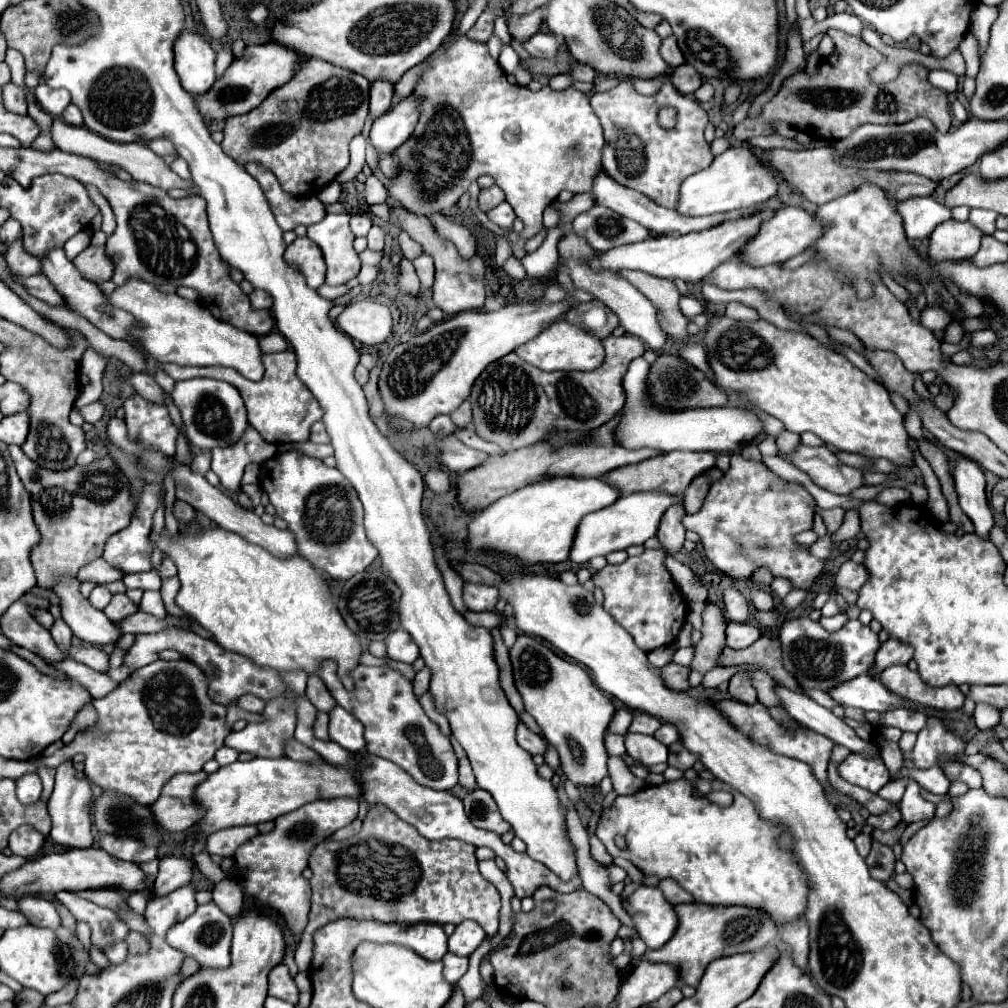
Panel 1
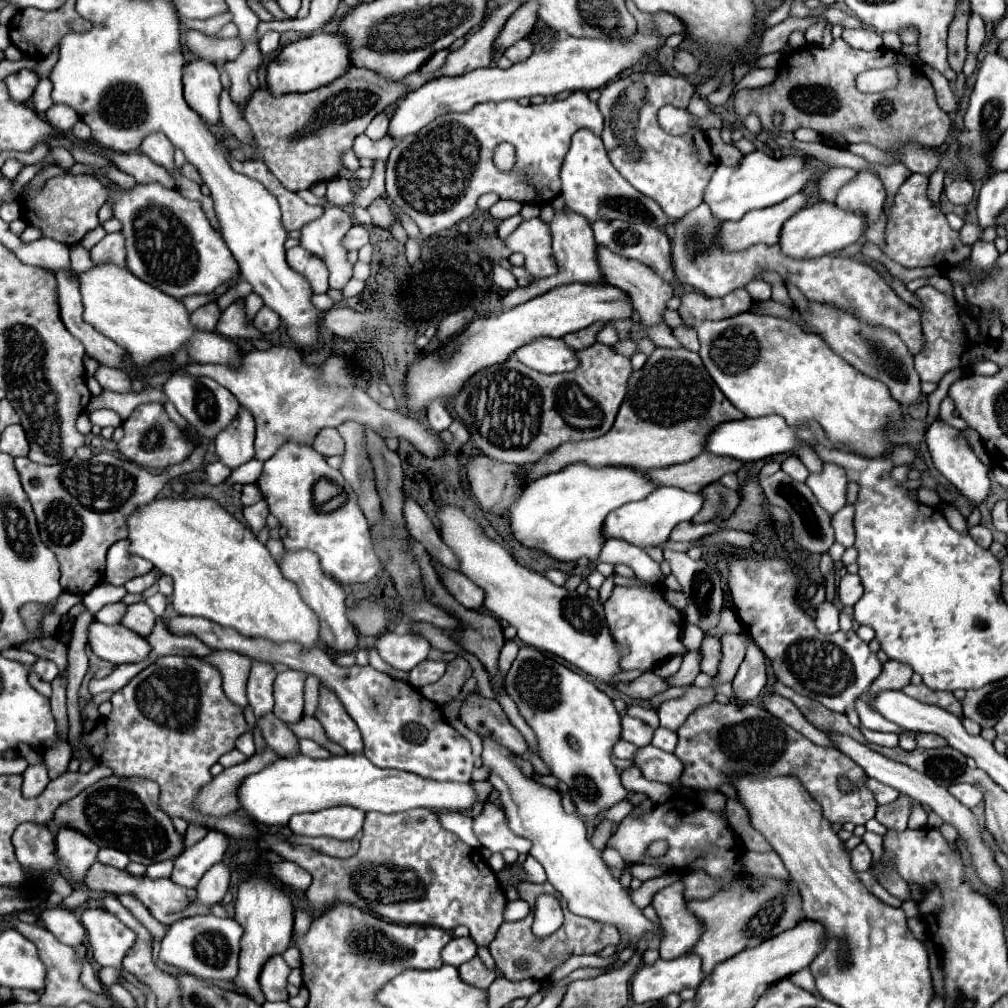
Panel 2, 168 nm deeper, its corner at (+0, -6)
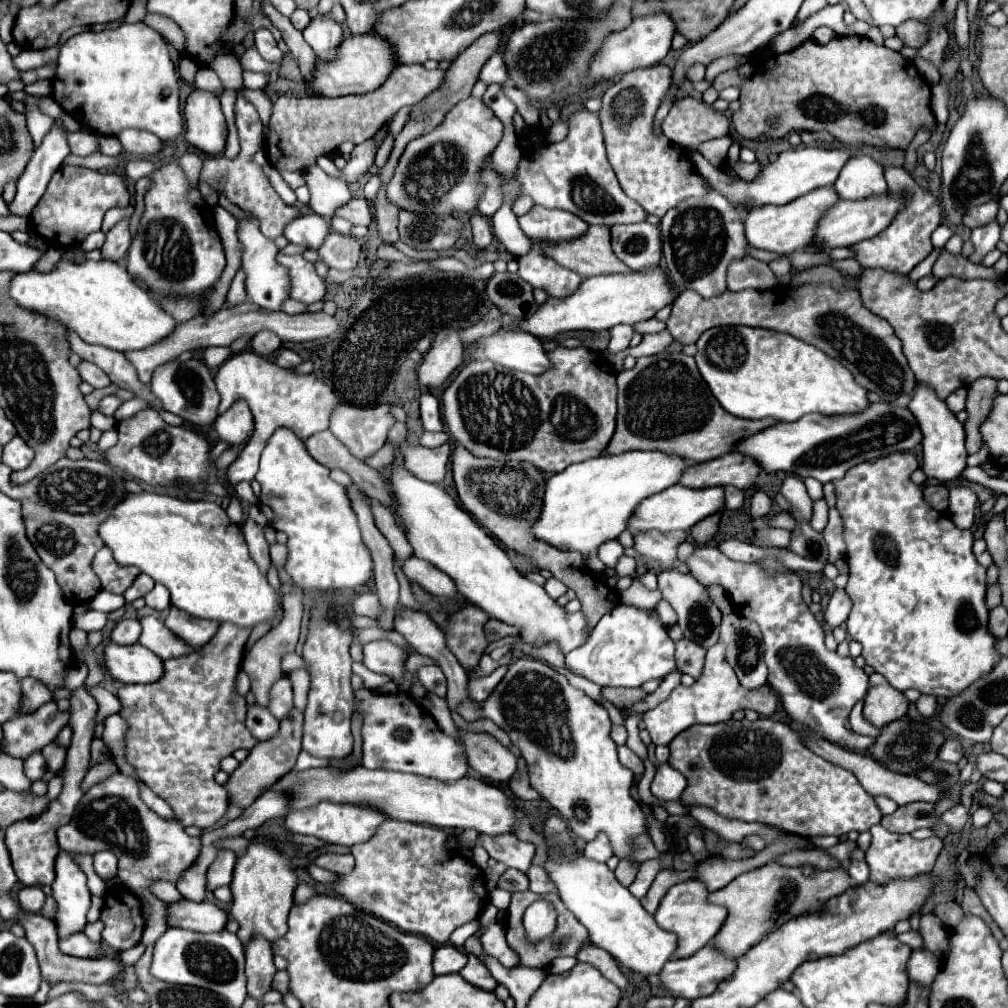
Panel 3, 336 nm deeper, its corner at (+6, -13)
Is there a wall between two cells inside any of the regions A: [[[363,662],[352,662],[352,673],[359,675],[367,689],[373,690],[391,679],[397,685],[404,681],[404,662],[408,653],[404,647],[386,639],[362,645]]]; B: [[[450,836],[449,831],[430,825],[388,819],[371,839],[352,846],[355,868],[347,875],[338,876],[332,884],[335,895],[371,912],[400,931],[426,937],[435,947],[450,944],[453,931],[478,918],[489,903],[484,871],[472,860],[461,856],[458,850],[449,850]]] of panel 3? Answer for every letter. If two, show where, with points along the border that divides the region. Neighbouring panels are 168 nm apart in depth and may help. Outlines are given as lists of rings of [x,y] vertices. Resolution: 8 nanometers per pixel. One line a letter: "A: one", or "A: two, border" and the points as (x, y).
A: two, border (363, 662), (367, 668), (377, 673), (388, 675), (391, 678)
B: one

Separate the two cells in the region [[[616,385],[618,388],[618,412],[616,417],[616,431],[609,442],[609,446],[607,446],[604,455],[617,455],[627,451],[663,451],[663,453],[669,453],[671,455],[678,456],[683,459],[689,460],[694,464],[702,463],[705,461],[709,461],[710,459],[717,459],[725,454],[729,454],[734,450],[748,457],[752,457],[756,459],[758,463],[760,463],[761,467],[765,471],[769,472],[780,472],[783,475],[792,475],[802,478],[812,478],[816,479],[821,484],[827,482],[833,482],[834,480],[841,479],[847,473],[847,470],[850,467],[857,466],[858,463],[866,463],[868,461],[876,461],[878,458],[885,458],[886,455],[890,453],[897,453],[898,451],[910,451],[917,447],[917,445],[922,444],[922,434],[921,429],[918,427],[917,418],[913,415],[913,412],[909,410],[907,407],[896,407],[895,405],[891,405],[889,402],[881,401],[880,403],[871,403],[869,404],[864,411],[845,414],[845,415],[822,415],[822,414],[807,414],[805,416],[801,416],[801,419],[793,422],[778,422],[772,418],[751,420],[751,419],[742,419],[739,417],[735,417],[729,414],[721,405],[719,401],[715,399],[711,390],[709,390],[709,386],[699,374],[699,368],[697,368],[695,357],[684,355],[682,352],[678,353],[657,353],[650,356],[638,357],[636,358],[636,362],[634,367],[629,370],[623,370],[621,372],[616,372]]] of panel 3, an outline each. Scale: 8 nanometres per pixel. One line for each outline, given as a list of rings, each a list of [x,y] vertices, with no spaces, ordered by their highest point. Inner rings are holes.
[[[661,352],[638,357],[632,369],[616,372],[616,385],[618,388],[616,431],[604,455],[617,455],[636,450],[663,451],[694,464],[702,463],[733,452],[738,443],[778,422],[772,418],[751,420],[729,414],[721,407],[699,374],[695,357],[684,355],[682,352],[671,354]]]
[[[889,402],[869,404],[864,411],[845,415],[807,414],[793,422],[777,422],[764,431],[756,432],[738,443],[734,450],[748,457],[756,459],[765,471],[780,472],[783,475],[792,475],[802,478],[816,479],[821,484],[841,479],[850,467],[858,463],[876,461],[885,458],[890,453],[910,451],[922,444],[921,429],[918,427],[917,418],[907,407],[896,407]]]

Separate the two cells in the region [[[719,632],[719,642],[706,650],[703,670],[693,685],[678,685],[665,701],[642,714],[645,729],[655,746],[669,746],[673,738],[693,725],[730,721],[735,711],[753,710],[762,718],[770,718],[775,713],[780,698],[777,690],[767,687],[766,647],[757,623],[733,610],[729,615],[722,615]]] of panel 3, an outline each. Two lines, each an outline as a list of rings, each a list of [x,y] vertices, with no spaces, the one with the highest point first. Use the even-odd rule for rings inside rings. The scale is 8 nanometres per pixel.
[[[733,610],[729,615],[722,615],[719,632],[719,642],[725,645],[725,660],[735,671],[742,687],[749,690],[767,687],[768,667],[764,660],[766,647],[762,643],[762,633],[757,623]]]
[[[718,642],[706,650],[703,670],[693,685],[685,687],[680,684],[675,687],[665,701],[642,714],[642,720],[655,746],[669,746],[673,738],[693,725],[725,723],[732,719],[735,711],[753,710],[762,718],[770,718],[779,704],[777,690],[770,687],[758,690],[742,687],[735,671],[725,660],[725,645]]]

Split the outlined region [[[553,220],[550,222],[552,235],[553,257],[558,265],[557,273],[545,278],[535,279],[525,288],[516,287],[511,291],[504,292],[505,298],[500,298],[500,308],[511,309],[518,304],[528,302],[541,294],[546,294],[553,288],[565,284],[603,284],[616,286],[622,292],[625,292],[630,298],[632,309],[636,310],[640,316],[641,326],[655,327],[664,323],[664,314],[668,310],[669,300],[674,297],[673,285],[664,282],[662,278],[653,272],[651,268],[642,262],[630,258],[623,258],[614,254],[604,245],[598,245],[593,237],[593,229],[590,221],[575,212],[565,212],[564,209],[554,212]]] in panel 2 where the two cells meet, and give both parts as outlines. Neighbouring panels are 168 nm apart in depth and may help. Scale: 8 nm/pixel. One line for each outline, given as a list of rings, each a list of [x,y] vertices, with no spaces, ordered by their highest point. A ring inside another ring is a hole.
[[[564,209],[556,210],[554,212],[553,220],[550,222],[550,229],[552,235],[552,252],[553,257],[558,265],[557,273],[545,278],[535,279],[531,284],[525,288],[516,287],[511,291],[504,292],[505,298],[500,298],[500,308],[511,309],[518,304],[528,302],[541,294],[546,294],[553,288],[563,286],[565,284],[603,284],[606,280],[603,273],[600,271],[599,257],[596,255],[598,252],[598,244],[596,244],[593,237],[593,229],[591,228],[590,221],[585,219],[575,212],[565,212]]]
[[[598,245],[596,255],[599,257],[600,271],[603,273],[606,283],[610,286],[616,286],[630,298],[632,309],[636,310],[640,316],[641,326],[655,327],[664,323],[664,314],[668,310],[669,300],[674,297],[673,285],[664,282],[656,272],[653,272],[642,262],[618,256],[605,248],[604,245]]]

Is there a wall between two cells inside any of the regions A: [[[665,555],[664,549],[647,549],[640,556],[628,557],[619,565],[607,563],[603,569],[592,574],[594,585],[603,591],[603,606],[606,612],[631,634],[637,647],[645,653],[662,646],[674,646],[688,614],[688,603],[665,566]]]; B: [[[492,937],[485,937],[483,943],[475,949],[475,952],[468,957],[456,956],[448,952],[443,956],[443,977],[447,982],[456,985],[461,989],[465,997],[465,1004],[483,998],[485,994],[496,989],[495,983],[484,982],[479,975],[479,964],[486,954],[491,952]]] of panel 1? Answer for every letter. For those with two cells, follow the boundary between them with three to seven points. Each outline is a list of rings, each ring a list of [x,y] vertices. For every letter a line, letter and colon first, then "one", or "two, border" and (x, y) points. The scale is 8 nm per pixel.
A: one
B: two, border (468, 956), (467, 969), (456, 982), (456, 985)

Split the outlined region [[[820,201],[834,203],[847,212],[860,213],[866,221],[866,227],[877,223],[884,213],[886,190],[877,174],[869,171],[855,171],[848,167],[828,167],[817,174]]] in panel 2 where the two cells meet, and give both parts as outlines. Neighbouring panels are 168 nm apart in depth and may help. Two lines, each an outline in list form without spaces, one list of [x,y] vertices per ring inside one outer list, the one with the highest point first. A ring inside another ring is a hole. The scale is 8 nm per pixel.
[[[828,167],[817,174],[820,201],[823,203],[834,203],[839,189],[850,180],[854,180],[858,171],[848,167]]]
[[[858,171],[854,180],[839,189],[834,202],[847,212],[860,213],[866,221],[866,227],[877,223],[884,213],[886,190],[877,174]]]

